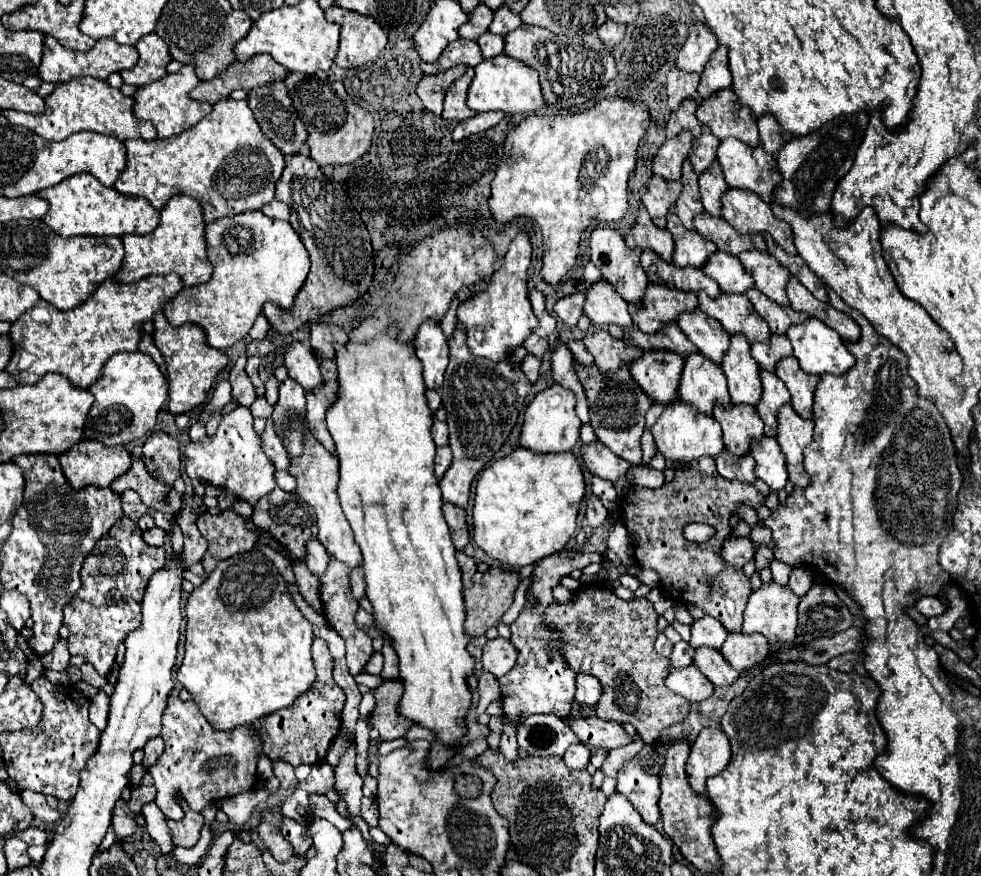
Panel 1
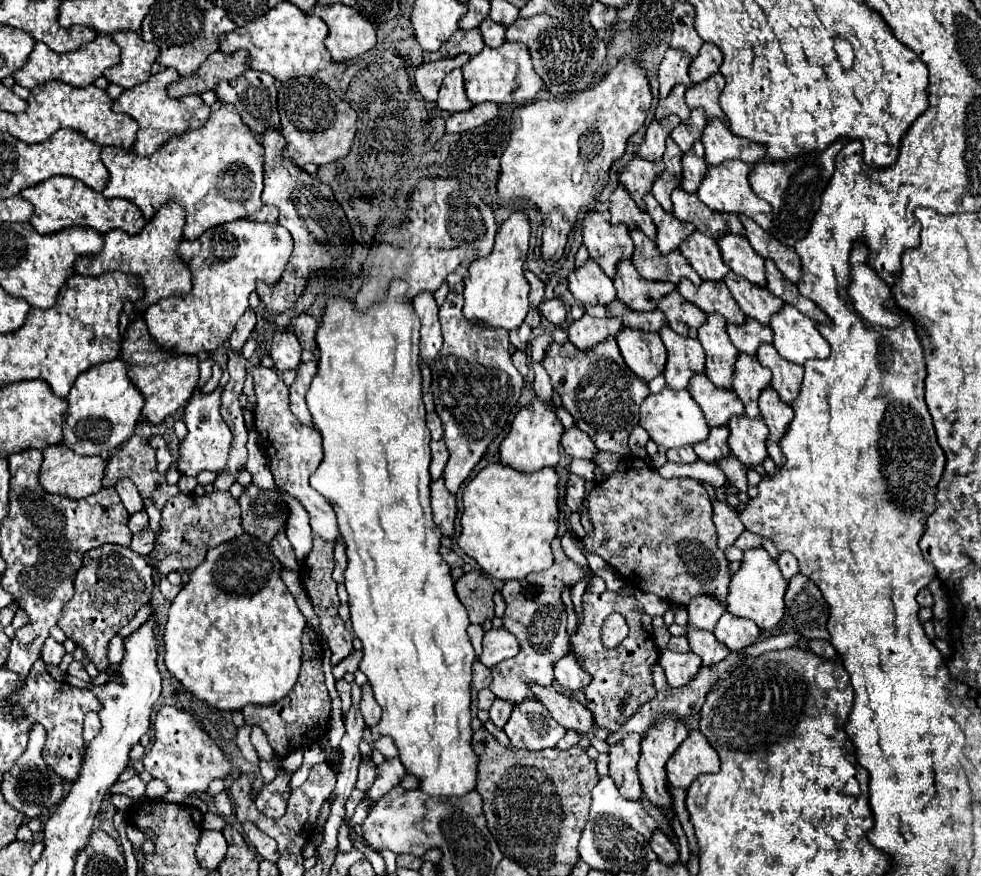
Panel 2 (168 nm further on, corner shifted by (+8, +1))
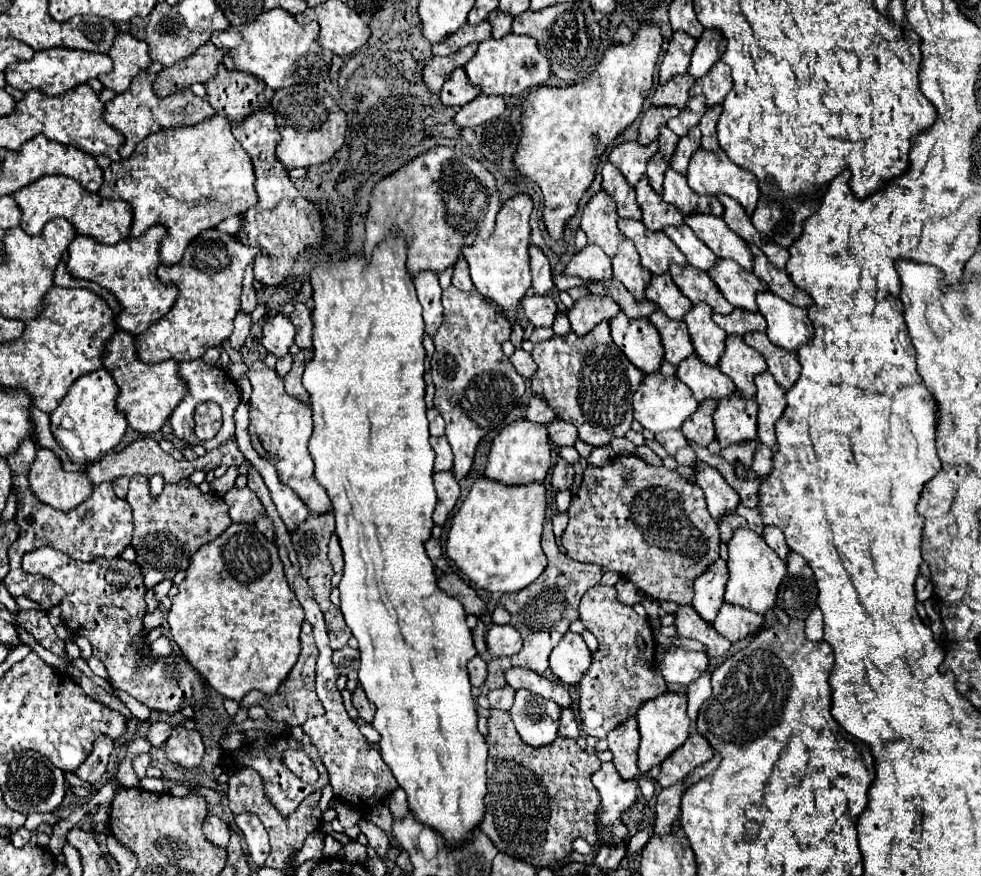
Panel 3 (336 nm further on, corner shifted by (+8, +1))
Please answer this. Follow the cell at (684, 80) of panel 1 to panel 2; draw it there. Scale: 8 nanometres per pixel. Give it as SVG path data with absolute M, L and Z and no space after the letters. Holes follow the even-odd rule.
M670 47L664 55L664 61L660 63L660 69L658 69L658 79L660 79L660 99L666 97L666 93L678 85L678 83L684 83L686 87L692 85L690 77L688 77L688 67L692 63L692 55L688 57L686 51L680 51L680 49L674 49Z

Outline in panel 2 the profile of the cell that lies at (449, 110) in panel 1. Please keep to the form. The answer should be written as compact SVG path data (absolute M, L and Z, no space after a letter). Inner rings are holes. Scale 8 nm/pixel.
M454 69L446 75L442 87L440 87L440 95L438 95L438 107L448 111L448 113L456 113L456 111L468 111L472 107L472 103L466 97L464 91L464 79L462 79L462 71Z

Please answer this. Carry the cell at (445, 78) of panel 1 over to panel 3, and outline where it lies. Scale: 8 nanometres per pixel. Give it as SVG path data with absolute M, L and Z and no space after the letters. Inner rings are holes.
M468 45L468 47L456 51L456 53L448 55L448 57L432 57L432 59L426 63L424 75L422 75L424 83L428 85L428 89L430 89L432 93L438 93L438 91L442 89L444 81L448 79L448 75L450 75L454 69L464 67L464 65L474 57L476 47L478 47L478 45Z

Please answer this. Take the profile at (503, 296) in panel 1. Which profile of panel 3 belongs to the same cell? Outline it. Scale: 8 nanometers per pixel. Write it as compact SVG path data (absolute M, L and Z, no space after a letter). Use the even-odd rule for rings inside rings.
M516 195L508 199L496 217L496 229L490 239L482 241L476 239L474 245L464 247L462 253L470 267L470 277L476 287L476 291L494 305L500 307L500 313L510 321L510 325L516 323L516 313L520 309L520 301L526 297L530 289L530 257L528 257L528 245L530 245L530 213L532 213L532 201L528 195Z

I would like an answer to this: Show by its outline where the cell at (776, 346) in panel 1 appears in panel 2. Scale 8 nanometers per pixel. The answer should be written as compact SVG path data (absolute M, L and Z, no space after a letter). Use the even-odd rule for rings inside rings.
M746 319L742 325L726 325L726 333L734 347L748 355L756 355L762 343L772 343L772 329L760 325L756 319Z

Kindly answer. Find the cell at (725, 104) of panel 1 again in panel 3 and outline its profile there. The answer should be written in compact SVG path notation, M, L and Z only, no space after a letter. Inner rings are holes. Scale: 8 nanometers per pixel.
M718 61L704 77L696 79L694 87L690 89L690 97L696 95L704 95L706 97L706 105L718 105L724 101L724 97L730 93L732 89L732 77L730 77L730 67L724 65L722 61Z

